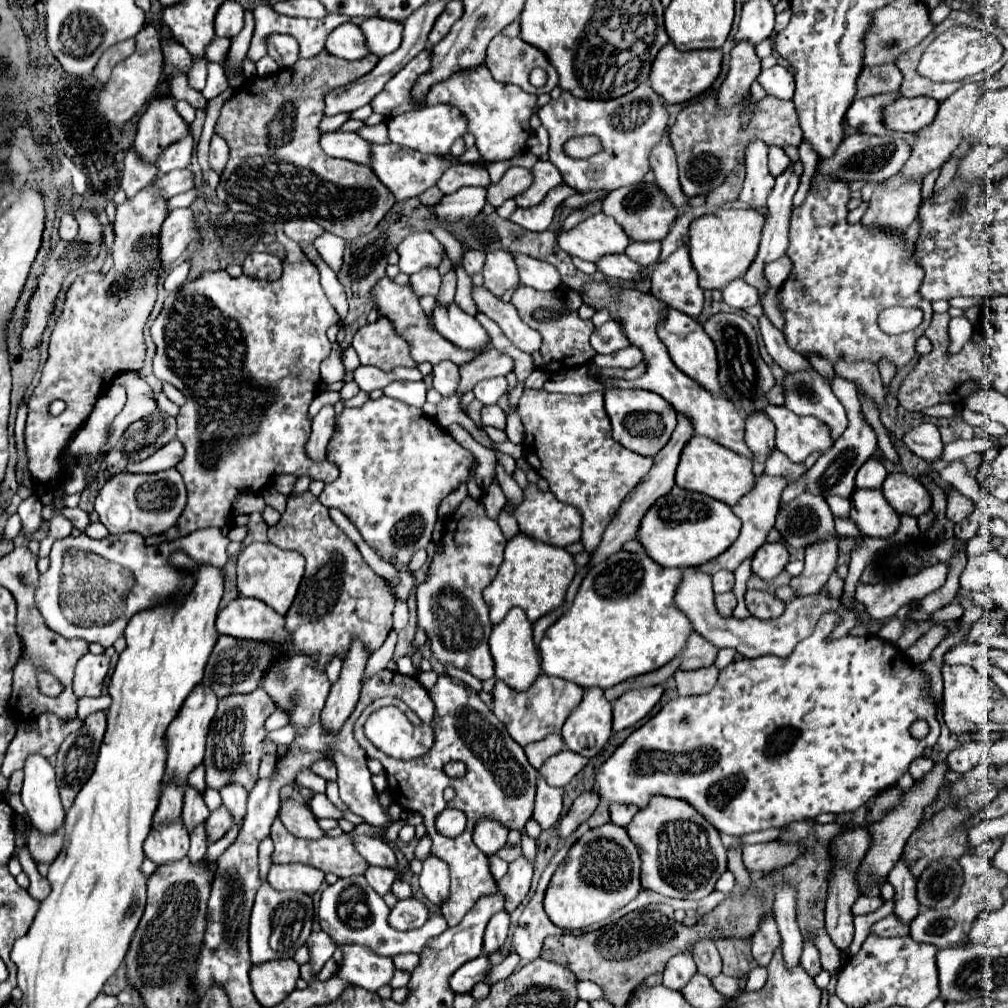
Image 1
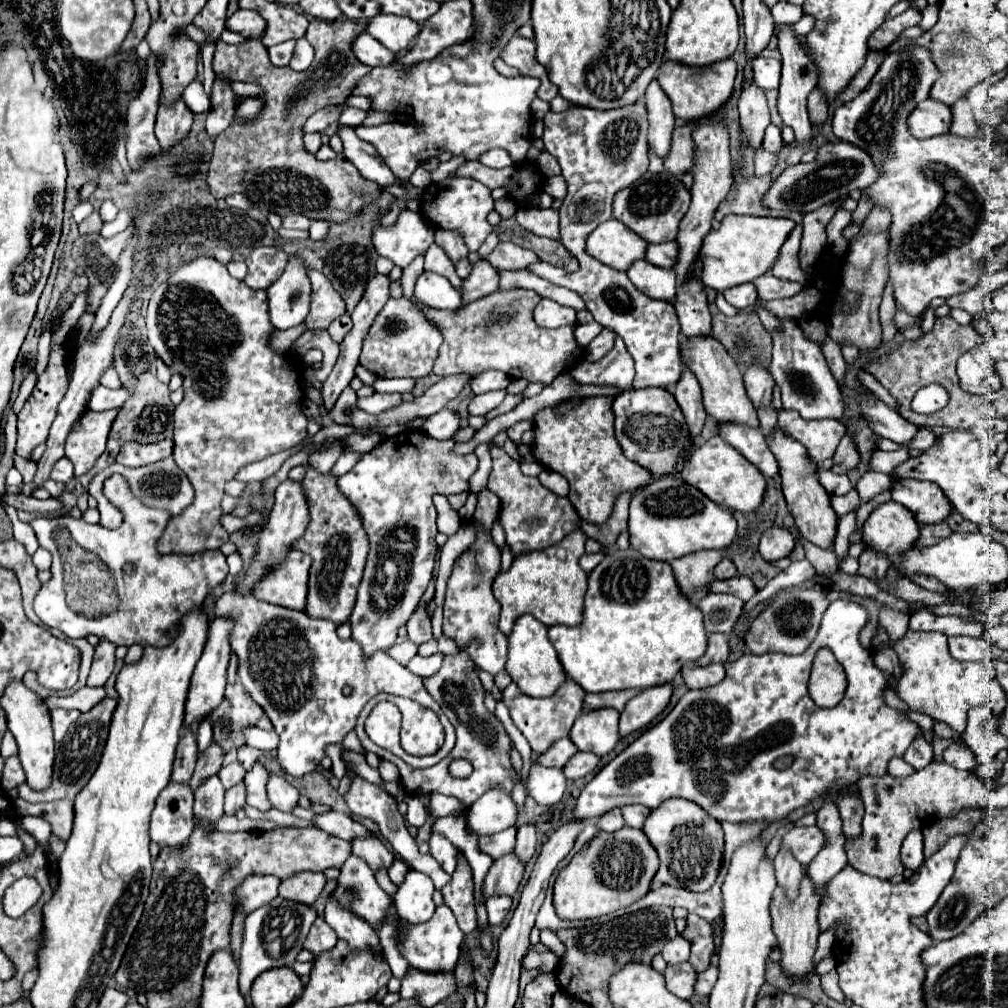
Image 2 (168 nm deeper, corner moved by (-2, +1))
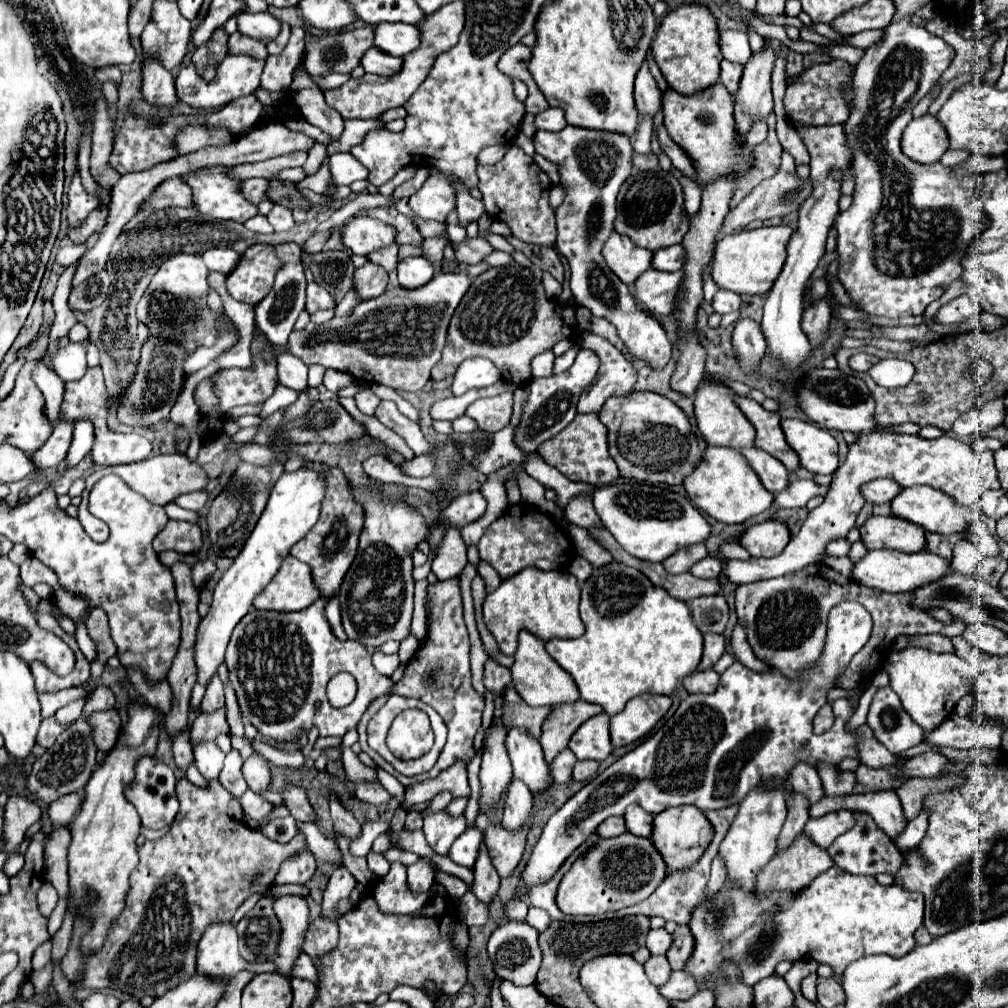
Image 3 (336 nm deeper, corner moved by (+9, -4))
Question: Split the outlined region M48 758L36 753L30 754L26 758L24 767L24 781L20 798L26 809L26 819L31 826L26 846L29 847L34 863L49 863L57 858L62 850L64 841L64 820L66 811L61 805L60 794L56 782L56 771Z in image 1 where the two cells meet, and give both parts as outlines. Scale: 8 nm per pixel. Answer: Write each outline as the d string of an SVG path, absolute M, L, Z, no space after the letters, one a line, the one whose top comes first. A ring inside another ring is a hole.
M36 753L26 758L20 798L29 826L42 834L56 833L64 825L66 811L61 805L56 771L48 758Z
M64 827L56 830L56 833L42 834L38 829L31 828L26 846L29 847L34 863L49 863L57 858L62 850L64 841Z

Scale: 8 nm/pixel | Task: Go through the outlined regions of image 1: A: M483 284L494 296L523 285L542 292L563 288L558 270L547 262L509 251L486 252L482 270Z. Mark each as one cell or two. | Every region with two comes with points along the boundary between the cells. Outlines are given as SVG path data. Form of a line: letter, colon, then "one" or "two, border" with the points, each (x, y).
A: two, border (514, 254), (513, 258), (516, 263), (520, 284)

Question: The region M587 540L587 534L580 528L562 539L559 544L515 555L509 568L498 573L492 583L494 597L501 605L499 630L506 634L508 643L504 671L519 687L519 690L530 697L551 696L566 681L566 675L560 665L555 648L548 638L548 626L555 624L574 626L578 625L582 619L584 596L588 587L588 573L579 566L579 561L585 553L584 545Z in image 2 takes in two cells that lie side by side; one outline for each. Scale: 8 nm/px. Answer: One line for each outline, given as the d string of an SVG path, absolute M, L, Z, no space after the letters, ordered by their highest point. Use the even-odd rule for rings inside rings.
M582 528L549 548L515 555L506 571L498 573L492 583L495 599L499 601L499 630L504 634L512 631L516 619L530 614L546 626L578 625L582 619L584 596L588 587L588 573L579 566L585 553L588 537Z
M530 614L521 615L512 625L512 631L506 634L506 638L508 653L504 671L521 692L535 698L547 697L566 681L555 648L548 638L548 626L544 623Z

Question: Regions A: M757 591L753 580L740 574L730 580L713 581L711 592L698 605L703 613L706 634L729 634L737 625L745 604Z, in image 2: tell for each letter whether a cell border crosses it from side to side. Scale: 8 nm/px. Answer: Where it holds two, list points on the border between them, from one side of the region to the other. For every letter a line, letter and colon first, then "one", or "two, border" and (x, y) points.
A: two, border (711, 592), (727, 592), (746, 603)

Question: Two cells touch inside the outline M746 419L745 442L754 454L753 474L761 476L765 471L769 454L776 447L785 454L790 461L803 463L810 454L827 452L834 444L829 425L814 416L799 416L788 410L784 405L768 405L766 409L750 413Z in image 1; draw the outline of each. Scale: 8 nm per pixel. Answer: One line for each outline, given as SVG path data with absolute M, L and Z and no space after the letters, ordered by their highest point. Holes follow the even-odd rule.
M768 405L765 412L776 428L775 447L790 461L801 464L810 454L824 454L834 444L829 425L814 416L799 416L784 405Z
M765 409L752 412L745 419L745 442L754 454L753 474L759 477L764 473L767 458L775 448L776 428Z

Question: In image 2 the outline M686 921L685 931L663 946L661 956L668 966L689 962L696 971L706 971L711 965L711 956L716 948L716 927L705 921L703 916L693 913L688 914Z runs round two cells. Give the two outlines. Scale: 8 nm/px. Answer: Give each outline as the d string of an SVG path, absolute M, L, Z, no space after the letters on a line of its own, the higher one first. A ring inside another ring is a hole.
M690 913L687 917L687 927L682 937L690 945L688 962L696 971L703 972L711 965L711 956L716 948L714 943L715 925L705 921L703 916Z
M680 934L663 946L661 956L668 966L683 964L688 962L688 957L690 957L690 945Z

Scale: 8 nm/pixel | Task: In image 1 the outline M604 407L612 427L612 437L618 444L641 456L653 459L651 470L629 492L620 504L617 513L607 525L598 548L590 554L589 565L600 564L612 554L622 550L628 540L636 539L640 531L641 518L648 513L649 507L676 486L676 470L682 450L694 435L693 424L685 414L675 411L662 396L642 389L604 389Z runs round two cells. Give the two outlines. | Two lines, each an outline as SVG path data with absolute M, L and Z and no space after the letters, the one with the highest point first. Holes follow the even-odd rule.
M604 389L604 407L612 427L612 437L618 444L641 456L653 459L671 439L677 427L677 411L662 396L642 389Z
M678 413L676 419L677 427L671 435L671 439L653 458L651 470L637 483L633 491L629 492L620 504L617 513L611 519L609 525L607 525L605 533L602 534L598 548L590 554L589 565L592 566L604 562L607 558L612 557L612 554L616 554L619 550L622 550L628 540L636 539L637 533L640 531L641 518L644 518L644 514L648 513L649 507L657 499L665 497L676 486L676 470L679 465L682 450L694 435L693 424L690 418L686 417L685 414Z

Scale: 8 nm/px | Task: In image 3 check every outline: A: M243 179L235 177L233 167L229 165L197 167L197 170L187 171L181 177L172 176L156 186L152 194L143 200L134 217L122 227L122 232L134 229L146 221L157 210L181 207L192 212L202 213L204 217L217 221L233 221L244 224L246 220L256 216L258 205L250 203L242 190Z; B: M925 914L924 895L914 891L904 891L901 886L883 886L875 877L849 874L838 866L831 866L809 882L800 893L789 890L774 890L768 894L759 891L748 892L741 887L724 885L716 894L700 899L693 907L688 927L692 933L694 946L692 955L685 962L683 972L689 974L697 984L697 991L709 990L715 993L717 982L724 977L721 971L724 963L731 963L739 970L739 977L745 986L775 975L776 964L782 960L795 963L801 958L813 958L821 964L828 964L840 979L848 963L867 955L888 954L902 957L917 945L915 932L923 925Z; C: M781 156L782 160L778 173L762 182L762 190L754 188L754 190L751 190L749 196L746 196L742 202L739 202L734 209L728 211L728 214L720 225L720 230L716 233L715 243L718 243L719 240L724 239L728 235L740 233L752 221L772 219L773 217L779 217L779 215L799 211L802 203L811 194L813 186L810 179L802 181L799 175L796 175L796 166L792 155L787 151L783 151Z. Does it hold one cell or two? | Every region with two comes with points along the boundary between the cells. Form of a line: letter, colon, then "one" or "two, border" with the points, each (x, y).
A: two, border (181, 177), (180, 180), (191, 192), (192, 210)
B: one
C: one

